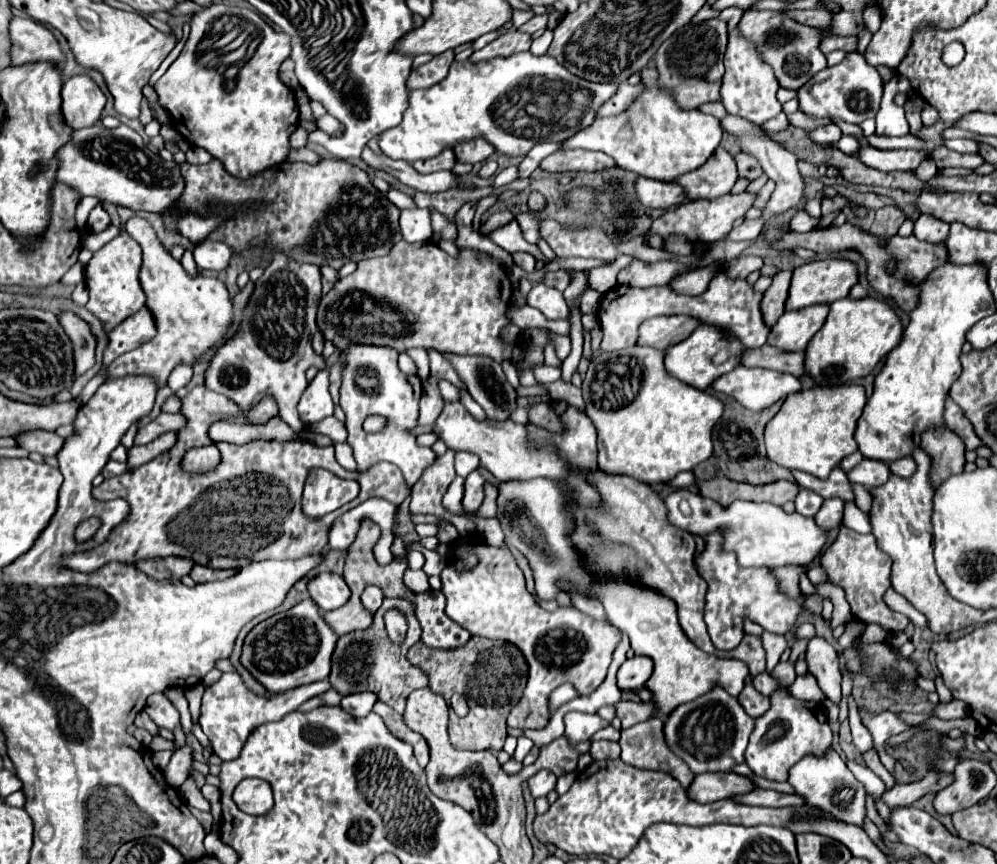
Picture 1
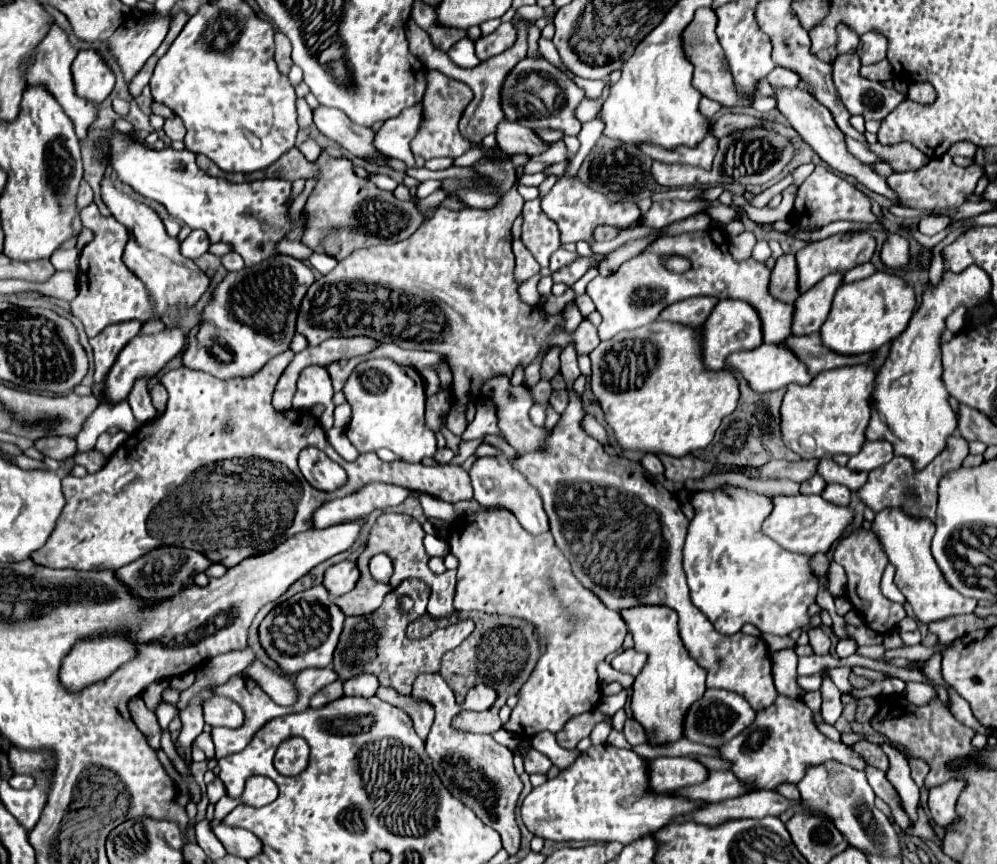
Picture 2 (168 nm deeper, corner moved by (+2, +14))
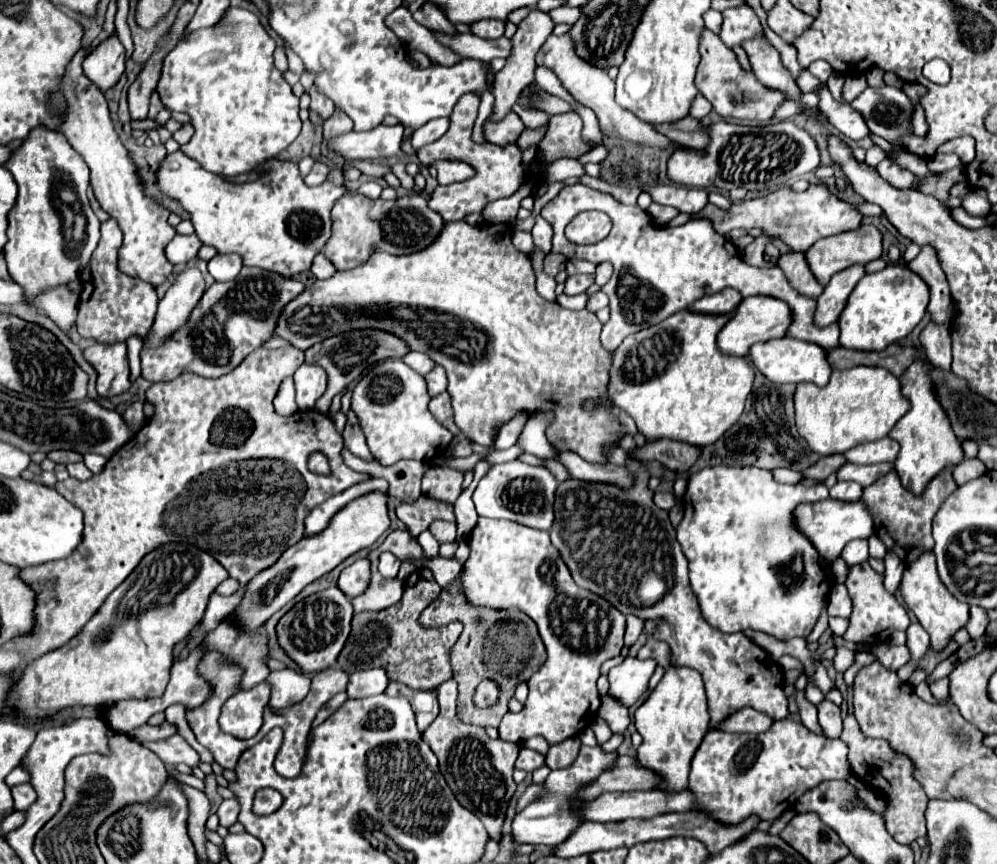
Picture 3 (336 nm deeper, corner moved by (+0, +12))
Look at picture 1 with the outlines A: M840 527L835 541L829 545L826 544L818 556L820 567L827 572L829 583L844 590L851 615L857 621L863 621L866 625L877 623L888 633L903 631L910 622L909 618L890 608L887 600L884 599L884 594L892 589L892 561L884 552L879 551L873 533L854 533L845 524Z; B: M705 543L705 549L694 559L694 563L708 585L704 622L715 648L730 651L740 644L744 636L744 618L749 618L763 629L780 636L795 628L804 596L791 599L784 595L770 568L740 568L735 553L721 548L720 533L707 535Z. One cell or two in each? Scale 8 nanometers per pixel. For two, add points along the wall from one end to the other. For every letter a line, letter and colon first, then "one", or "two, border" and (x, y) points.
A: one
B: one

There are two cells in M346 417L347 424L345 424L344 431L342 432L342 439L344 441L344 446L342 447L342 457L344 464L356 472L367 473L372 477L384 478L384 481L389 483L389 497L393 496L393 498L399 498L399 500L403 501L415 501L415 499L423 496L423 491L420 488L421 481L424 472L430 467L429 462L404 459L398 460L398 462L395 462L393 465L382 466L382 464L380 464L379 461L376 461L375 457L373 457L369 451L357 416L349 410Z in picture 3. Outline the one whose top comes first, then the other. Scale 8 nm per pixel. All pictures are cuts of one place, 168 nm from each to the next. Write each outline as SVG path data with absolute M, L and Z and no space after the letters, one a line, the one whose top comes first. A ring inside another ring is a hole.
M349 410L346 414L347 421L342 432L344 446L346 446L352 454L356 454L365 461L376 461L369 451L366 439L361 431L357 416Z
M342 447L344 464L356 472L367 473L372 477L384 478L389 483L388 496L403 501L415 501L423 496L421 490L422 476L429 469L429 462L404 459L393 465L382 466L379 461L365 461Z

